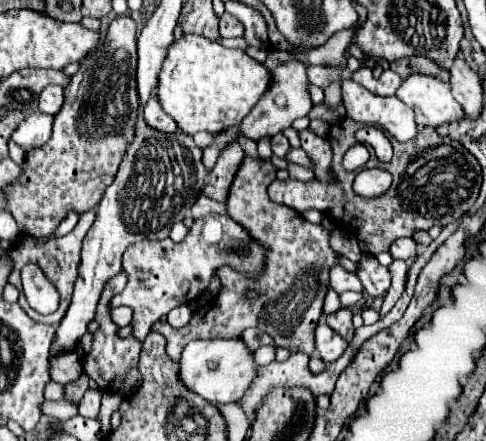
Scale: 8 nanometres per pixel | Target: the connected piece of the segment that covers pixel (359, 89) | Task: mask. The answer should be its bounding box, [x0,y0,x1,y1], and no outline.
[343,79,419,143]

